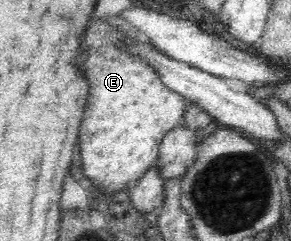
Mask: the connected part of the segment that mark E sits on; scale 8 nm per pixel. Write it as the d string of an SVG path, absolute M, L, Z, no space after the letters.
M107 21L89 23L88 29L83 33L84 53L79 57L80 69L84 70L85 78L89 79L88 98L78 135L82 172L106 195L119 191L125 185L134 184L149 168L155 166L161 140L173 127L184 125L185 108L188 104L181 94L165 88L161 75L148 65L144 57L128 51L123 53L115 47L123 35L123 31L115 29Z

